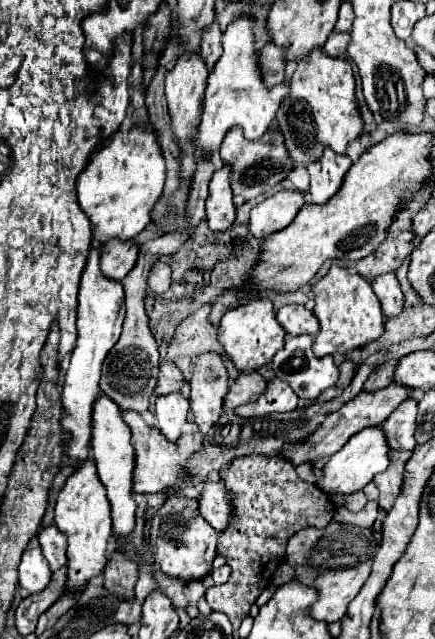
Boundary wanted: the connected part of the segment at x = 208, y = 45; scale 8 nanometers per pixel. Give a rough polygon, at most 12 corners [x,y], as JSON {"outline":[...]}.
{"outline":[[214,21],[202,39],[200,57],[208,71],[222,55],[222,33]]}

